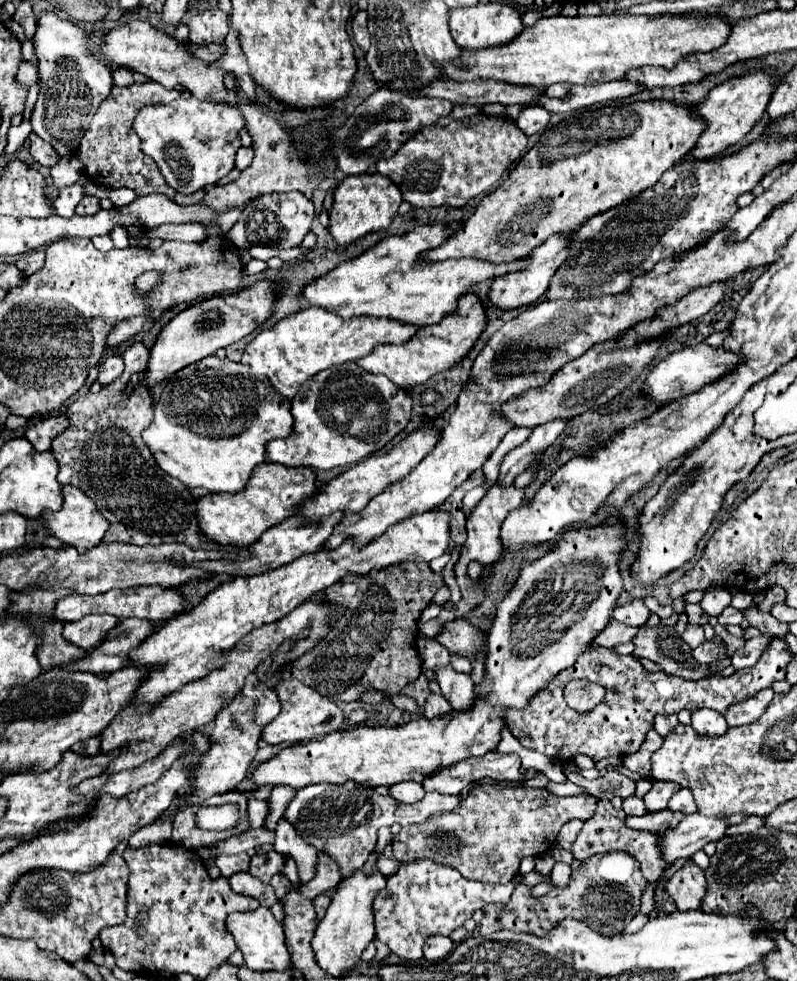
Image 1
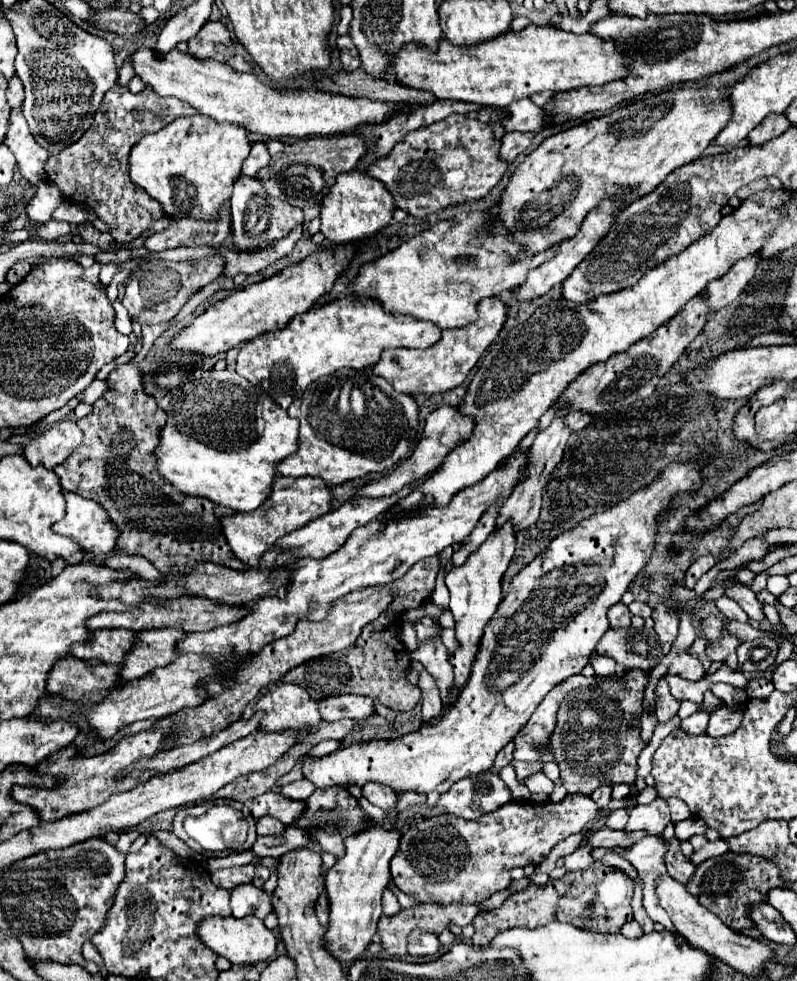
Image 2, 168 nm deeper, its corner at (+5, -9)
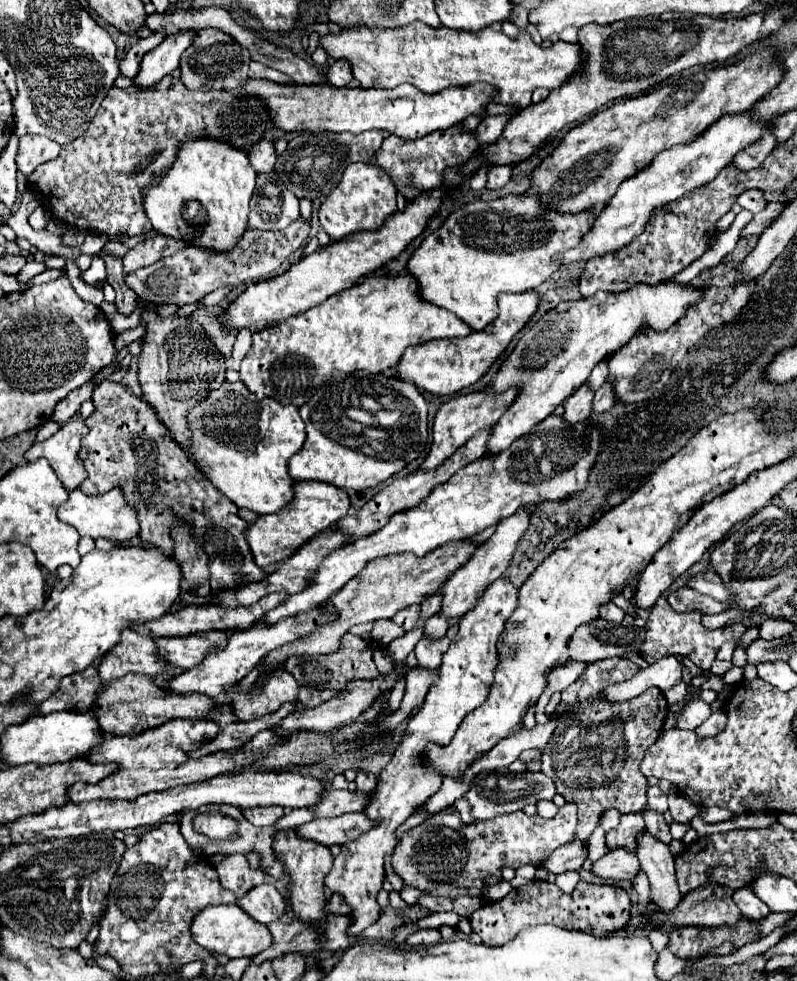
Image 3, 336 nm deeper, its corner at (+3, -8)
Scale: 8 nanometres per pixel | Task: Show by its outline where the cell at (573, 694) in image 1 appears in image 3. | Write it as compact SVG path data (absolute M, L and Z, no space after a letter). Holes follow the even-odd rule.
M610 657L610 661L616 661L616 667L608 667L606 663L608 661L594 661L594 663L588 663L586 671L578 677L578 681L574 681L566 691L564 691L564 697L566 701L562 701L562 707L564 703L568 703L570 707L564 707L566 713L562 715L562 719L558 721L558 727L556 731L552 733L546 749L544 749L544 755L542 755L542 771L546 775L556 775L554 781L556 781L556 789L558 793L564 797L566 803L574 803L578 807L578 829L576 829L576 835L574 839L578 841L586 841L590 837L590 833L594 831L602 811L614 807L618 809L620 813L636 813L636 811L642 811L646 807L646 791L648 791L648 781L646 777L642 775L640 771L640 763L642 763L642 757L646 753L646 749L658 739L658 735L662 733L664 729L664 721L668 717L668 703L666 703L666 697L660 689L648 689L644 691L640 697L636 699L630 699L630 701L624 701L624 703L604 703L598 693L610 685L610 683L620 683L620 681L626 681L630 677L634 677L640 667L634 665L632 661L628 659L622 659L622 657ZM586 705L588 709L584 711L584 717L590 721L588 727L580 725L578 721L574 721L574 715L580 711L580 707Z

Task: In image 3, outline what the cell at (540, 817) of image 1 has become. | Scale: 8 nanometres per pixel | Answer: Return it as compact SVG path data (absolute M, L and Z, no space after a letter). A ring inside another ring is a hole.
M574 803L560 807L554 819L542 819L540 815L528 817L524 811L516 811L472 823L462 823L460 815L450 807L404 833L398 841L398 849L392 853L392 867L406 885L426 891L428 895L444 895L452 899L460 895L480 897L488 875L500 875L500 869L506 865L512 869L528 863L540 865L558 845L574 839L576 823Z

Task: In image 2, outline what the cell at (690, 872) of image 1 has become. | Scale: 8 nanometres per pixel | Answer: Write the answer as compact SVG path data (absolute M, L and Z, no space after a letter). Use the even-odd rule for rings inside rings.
M676 838L670 840L670 850L666 854L666 864L668 864L668 874L674 880L678 880L682 884L690 882L690 878L694 874L694 864L684 858L684 854L680 852L680 842Z

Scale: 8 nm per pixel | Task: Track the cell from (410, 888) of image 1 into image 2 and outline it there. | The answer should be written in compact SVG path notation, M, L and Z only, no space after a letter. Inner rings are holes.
M420 902L418 906L412 908L402 908L398 914L394 916L382 916L378 920L378 936L380 942L384 946L384 952L390 954L396 960L406 960L408 956L408 936L412 930L420 928L424 932L432 932L432 934L440 934L442 930L448 930L452 924L458 926L466 926L474 920L476 914L480 914L482 908L480 904L460 904L460 902L452 902L452 904L440 904L440 902Z

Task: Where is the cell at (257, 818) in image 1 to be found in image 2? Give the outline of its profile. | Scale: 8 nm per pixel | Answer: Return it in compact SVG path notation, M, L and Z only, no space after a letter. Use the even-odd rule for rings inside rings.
M266 792L262 796L256 796L250 804L250 812L256 822L264 816L272 816L284 824L292 824L294 818L300 816L302 810L304 810L304 802L288 800L288 798L280 796L278 792Z

